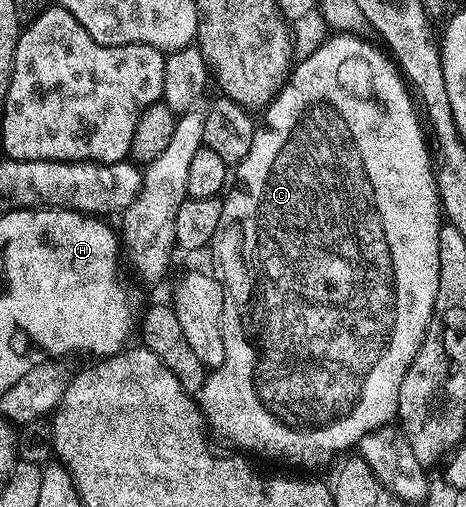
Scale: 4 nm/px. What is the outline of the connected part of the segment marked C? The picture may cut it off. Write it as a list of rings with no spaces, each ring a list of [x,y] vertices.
[[[334,33],[332,36],[326,37],[325,43],[319,48],[315,48],[315,52],[311,52],[311,56],[300,59],[300,61],[294,65],[288,80],[285,81],[285,85],[281,87],[281,91],[273,97],[272,102],[269,103],[267,109],[264,111],[264,114],[266,113],[265,126],[258,125],[253,131],[251,152],[247,152],[247,156],[241,162],[237,163],[235,167],[235,182],[237,178],[237,187],[235,187],[233,191],[230,189],[228,193],[224,195],[223,212],[219,216],[219,228],[215,232],[211,243],[213,262],[217,265],[215,274],[221,285],[225,287],[225,291],[223,292],[223,316],[221,317],[223,352],[225,355],[220,366],[208,371],[199,395],[201,413],[207,423],[208,429],[212,431],[212,433],[214,430],[223,441],[230,442],[231,445],[238,446],[241,450],[250,450],[251,453],[258,454],[261,458],[282,458],[283,461],[290,462],[293,466],[306,466],[309,470],[315,469],[316,466],[322,466],[322,468],[328,467],[338,456],[352,451],[349,449],[351,449],[356,442],[357,445],[364,443],[368,434],[375,432],[380,426],[390,425],[390,423],[397,418],[399,386],[403,384],[403,376],[407,376],[407,368],[411,368],[411,360],[415,360],[415,356],[423,344],[425,333],[427,332],[429,321],[435,308],[435,296],[439,292],[439,232],[443,225],[443,211],[441,208],[441,197],[437,195],[435,162],[431,157],[431,146],[427,141],[426,131],[425,134],[421,131],[421,124],[417,120],[417,112],[413,108],[414,101],[407,91],[406,81],[399,75],[398,69],[390,62],[386,53],[382,49],[379,50],[376,50],[376,48],[369,43],[369,40],[366,40],[364,37]]]

